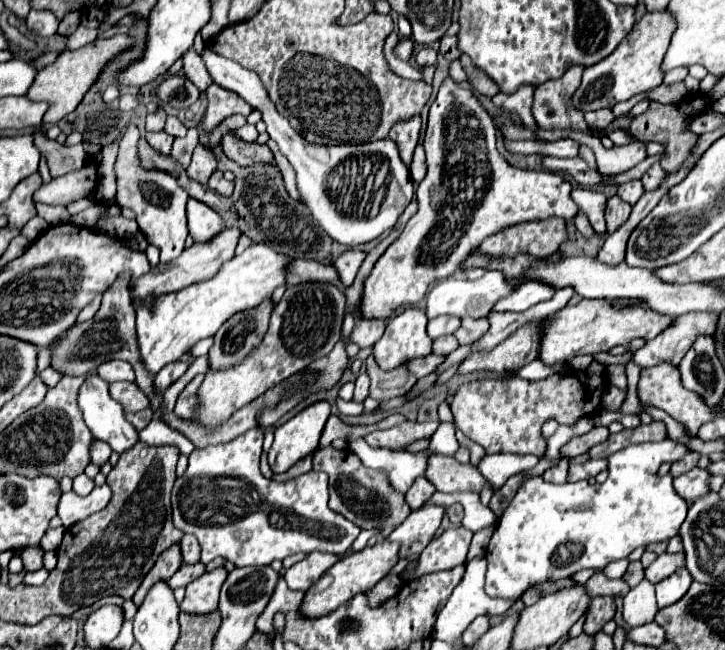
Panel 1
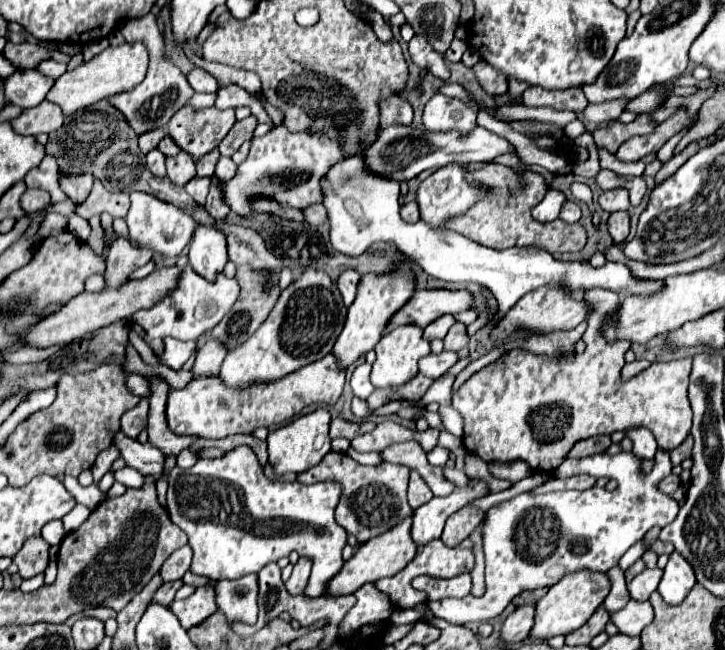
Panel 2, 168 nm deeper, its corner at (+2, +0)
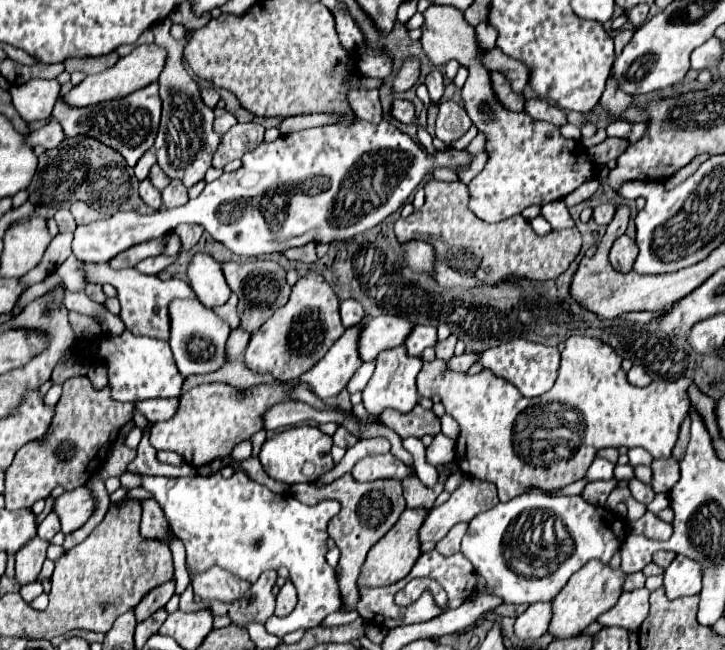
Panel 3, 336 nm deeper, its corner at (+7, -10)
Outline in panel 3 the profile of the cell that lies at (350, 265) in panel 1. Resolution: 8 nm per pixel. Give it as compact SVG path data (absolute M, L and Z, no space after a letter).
M355 299L341 301L341 321L345 327L355 327L357 323L361 323L363 317L365 317L365 311L361 303L357 303Z

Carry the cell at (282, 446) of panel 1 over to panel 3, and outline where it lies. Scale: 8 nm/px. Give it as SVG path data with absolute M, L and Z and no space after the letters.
M301 425L293 427L281 433L275 433L271 439L267 439L259 451L259 461L265 469L265 473L277 481L283 481L287 485L295 483L313 483L319 475L329 471L333 467L331 459L331 437L321 435L317 427Z

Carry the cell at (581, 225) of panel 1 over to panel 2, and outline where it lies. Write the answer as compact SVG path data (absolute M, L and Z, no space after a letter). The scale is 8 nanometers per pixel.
M568 201L568 205L564 205L560 217L562 217L566 223L578 223L578 219L580 219L580 207L578 207L576 203Z

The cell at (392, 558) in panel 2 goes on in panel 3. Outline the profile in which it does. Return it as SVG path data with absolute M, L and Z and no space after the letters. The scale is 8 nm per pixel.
M405 509L401 513L401 519L395 523L395 527L385 535L385 539L377 541L375 547L371 547L371 551L367 553L367 559L361 567L361 577L359 577L359 585L367 585L367 587L381 587L381 585L391 585L397 583L399 579L407 577L409 571L413 569L415 561L421 555L421 543L417 539L419 535L419 527L425 521L425 517L429 515L429 511L421 511L421 509Z

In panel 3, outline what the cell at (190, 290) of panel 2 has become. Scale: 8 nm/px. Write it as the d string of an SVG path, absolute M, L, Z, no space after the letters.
M109 263L85 265L83 267L87 283L109 283L117 289L117 299L121 303L121 321L133 335L147 335L155 339L169 339L169 311L167 305L175 297L195 297L193 289L181 279L161 281L155 275L143 275L135 269L111 269Z

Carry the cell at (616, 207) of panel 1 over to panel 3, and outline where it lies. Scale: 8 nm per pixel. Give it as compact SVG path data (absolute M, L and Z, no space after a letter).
M623 235L621 239L617 239L617 243L613 243L609 261L613 265L615 271L619 273L629 273L633 269L633 263L637 259L637 245L633 239L629 239L627 235Z

